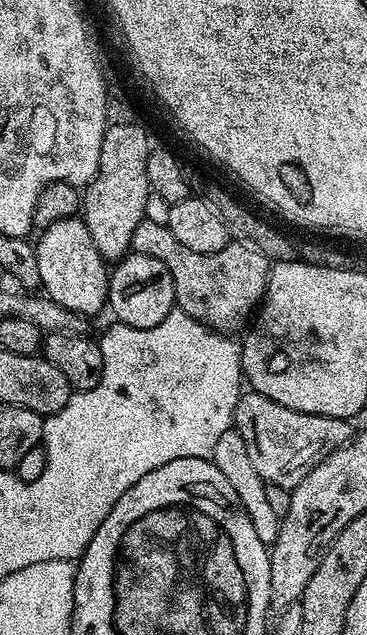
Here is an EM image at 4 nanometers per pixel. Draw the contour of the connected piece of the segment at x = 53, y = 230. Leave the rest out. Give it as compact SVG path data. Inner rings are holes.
M83 218L54 221L54 225L43 228L39 235L40 240L35 240L34 246L43 294L75 315L91 317L100 310L103 312L108 302L110 267L98 249L94 249L94 240L90 238L90 229L86 229Z

